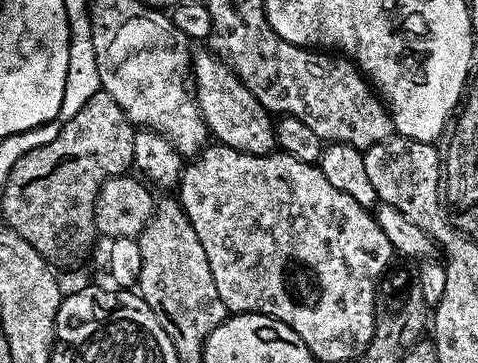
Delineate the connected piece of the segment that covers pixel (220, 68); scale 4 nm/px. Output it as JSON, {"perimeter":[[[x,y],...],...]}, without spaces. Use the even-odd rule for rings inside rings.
{"perimeter":[[[204,51],[190,58],[190,68],[195,68],[195,89],[193,85],[193,100],[199,107],[199,113],[203,116],[203,121],[207,124],[210,136],[218,144],[228,145],[234,149],[239,149],[242,153],[270,153],[276,148],[275,129],[273,117],[263,104],[254,97],[251,92],[237,79],[237,75],[224,63],[219,60],[214,53]]]}

